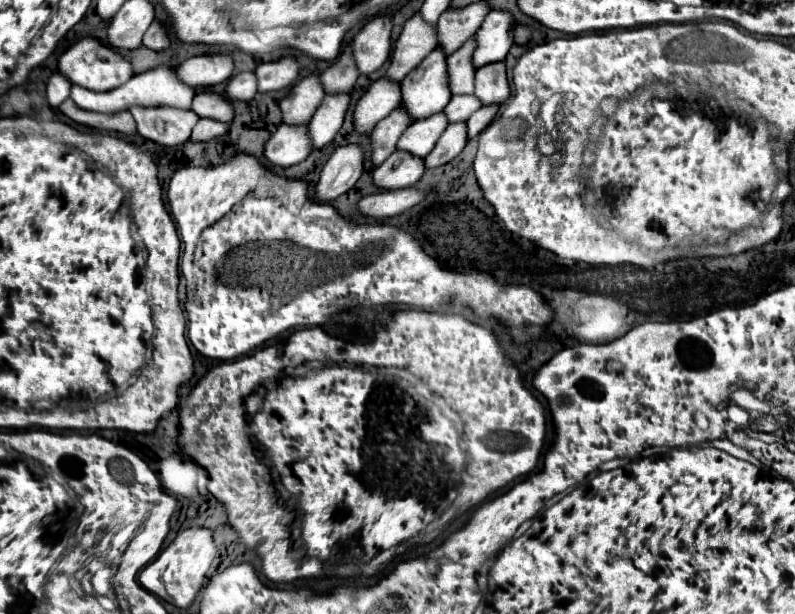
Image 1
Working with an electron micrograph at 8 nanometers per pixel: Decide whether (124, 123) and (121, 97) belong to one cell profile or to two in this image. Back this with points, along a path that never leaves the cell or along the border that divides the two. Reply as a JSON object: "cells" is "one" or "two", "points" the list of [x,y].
{"cells":"two","points":[[69,99],[72,99],[76,106],[90,112],[119,114],[120,112],[130,111]]}

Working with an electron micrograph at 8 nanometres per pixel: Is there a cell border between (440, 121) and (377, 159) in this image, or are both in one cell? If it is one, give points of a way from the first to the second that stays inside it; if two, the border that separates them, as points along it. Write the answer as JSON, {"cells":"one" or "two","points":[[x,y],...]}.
{"cells":"two","points":[[396,151],[396,144],[398,143],[400,136],[402,136],[404,130],[406,130],[406,128],[408,128],[410,124],[413,124],[413,121]]}

